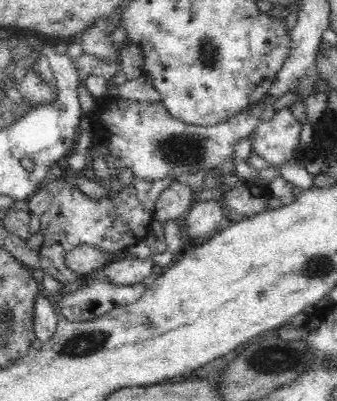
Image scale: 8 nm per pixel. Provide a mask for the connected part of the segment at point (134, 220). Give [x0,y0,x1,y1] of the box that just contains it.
[28,175,171,287]

